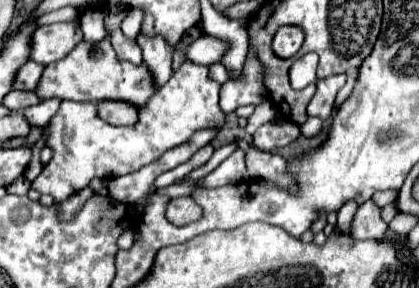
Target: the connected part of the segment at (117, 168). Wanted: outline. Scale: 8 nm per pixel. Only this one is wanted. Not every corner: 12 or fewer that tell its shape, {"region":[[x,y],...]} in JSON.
{"region":[[186,60],[132,126],[64,100],[32,182],[62,204],[96,176],[140,170],[202,128],[220,84]]}

